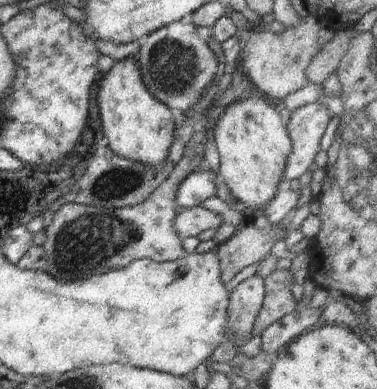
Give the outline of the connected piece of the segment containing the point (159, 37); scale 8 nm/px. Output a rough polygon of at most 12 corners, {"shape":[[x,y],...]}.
{"shape":[[177,21],[139,42],[144,86],[190,114],[218,60],[194,24]]}

